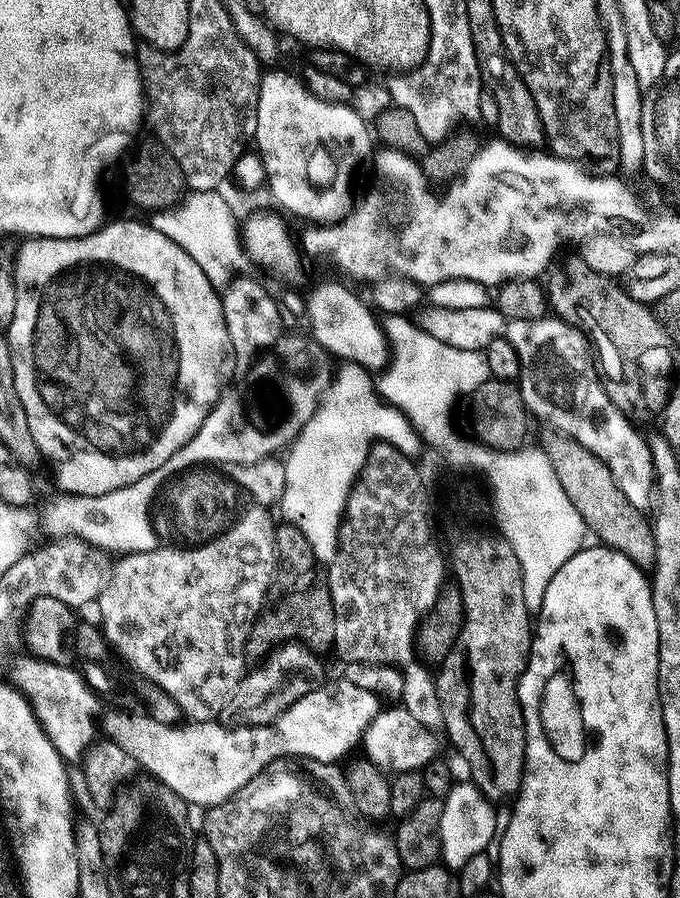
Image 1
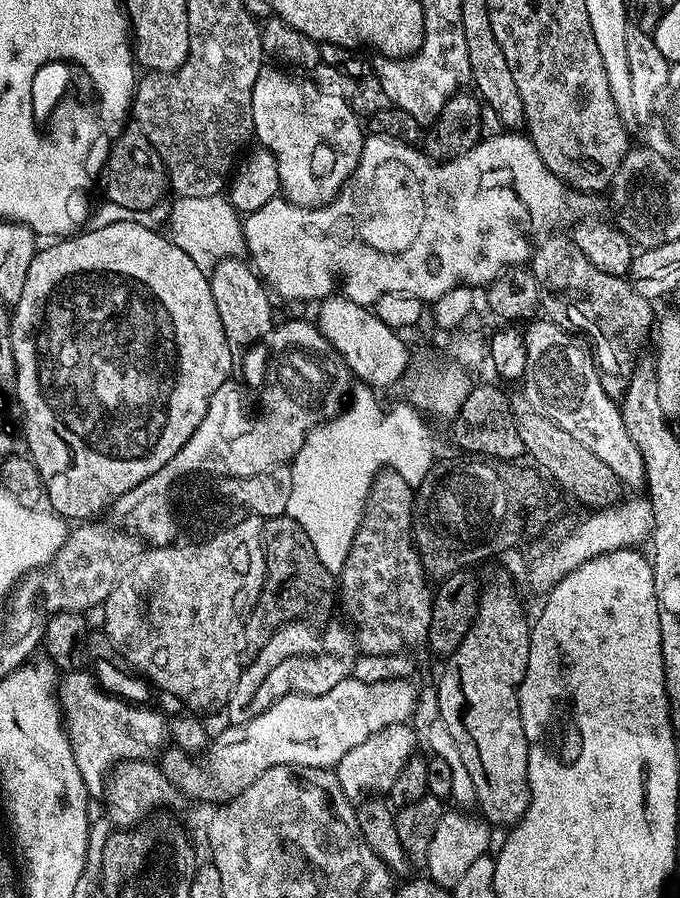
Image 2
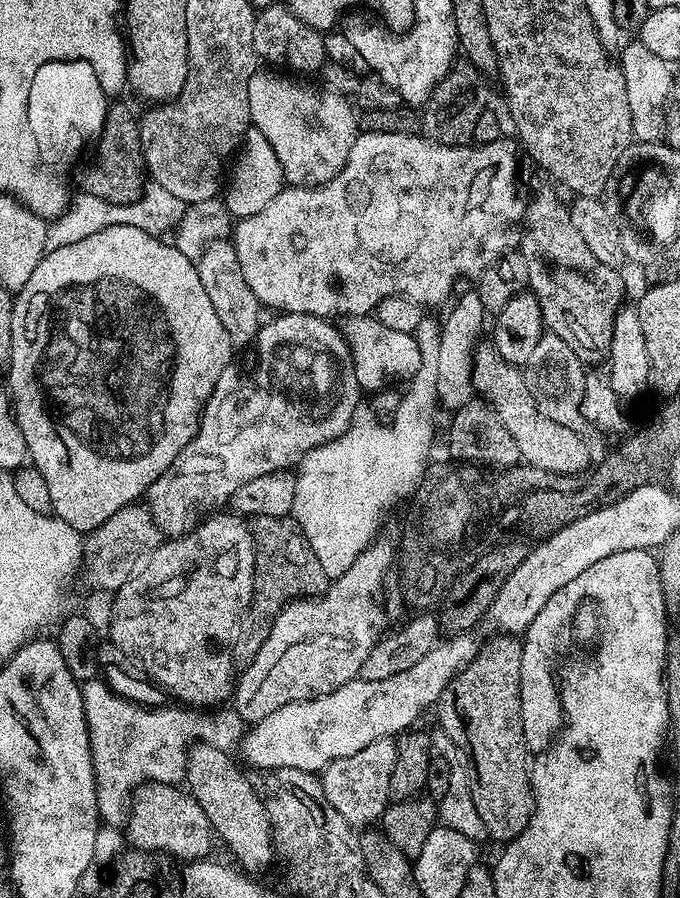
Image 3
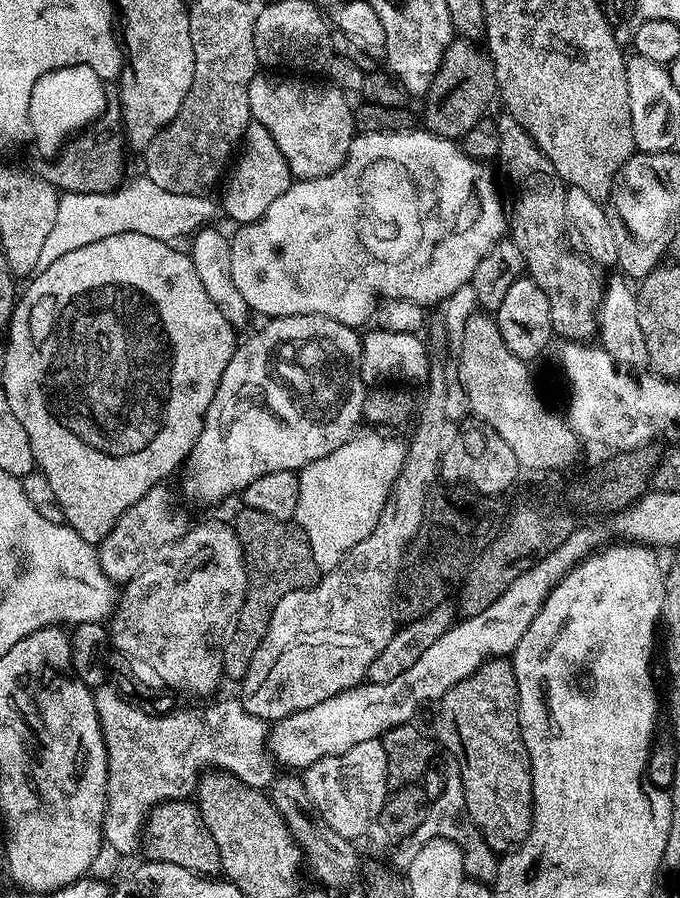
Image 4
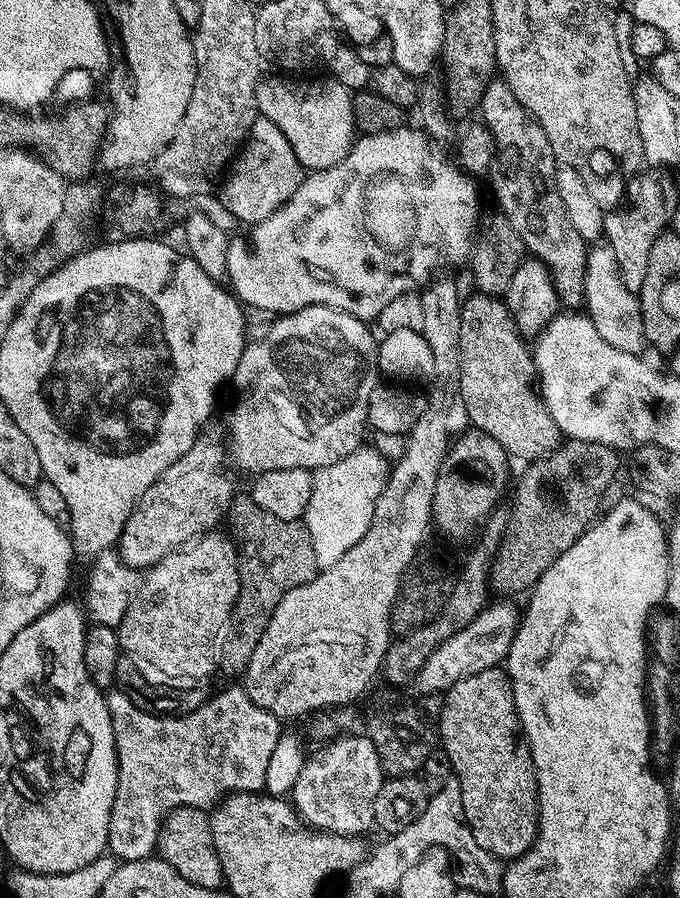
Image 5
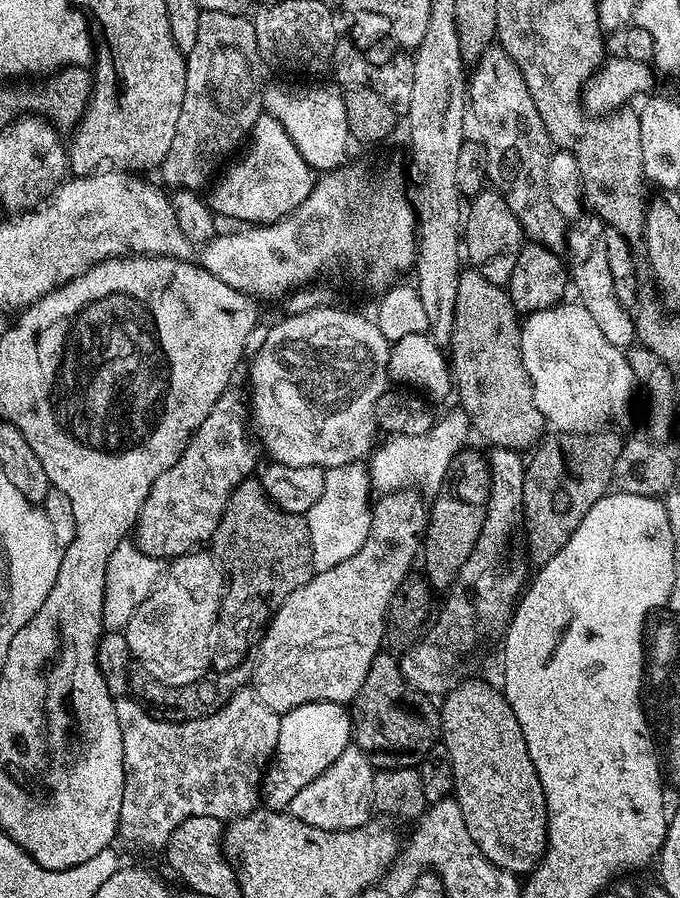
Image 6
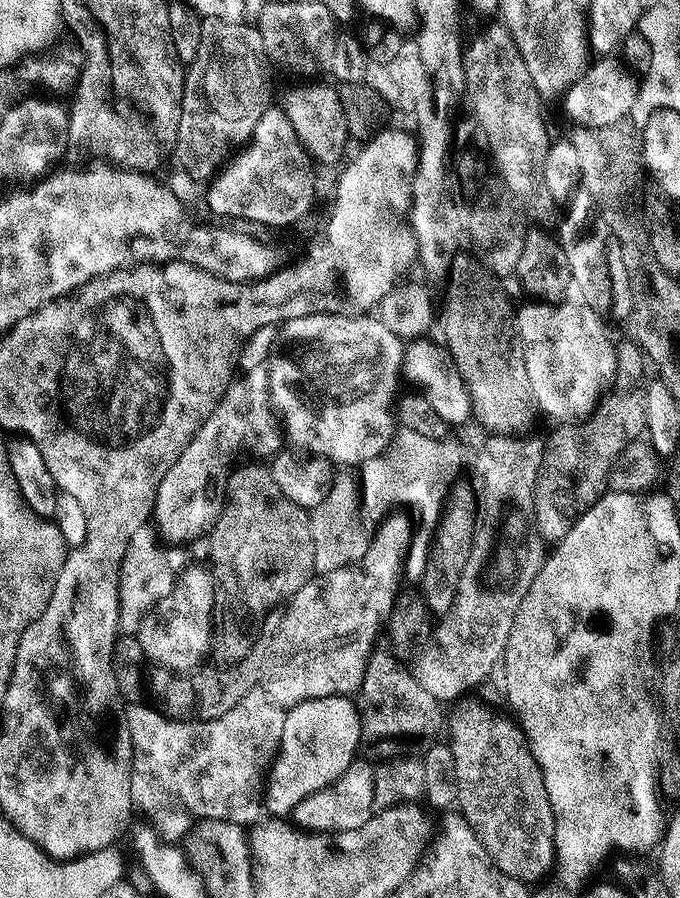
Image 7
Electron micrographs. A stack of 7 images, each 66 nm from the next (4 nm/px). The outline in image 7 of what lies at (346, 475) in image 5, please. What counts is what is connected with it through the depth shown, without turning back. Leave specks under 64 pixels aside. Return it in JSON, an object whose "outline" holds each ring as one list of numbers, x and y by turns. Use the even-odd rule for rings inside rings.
{"outline":[[337,475,330,486,330,494,317,508,311,509,312,537,314,538,314,566,316,572,327,574,339,568,349,567,364,557,366,536,360,529,361,487,357,477]]}

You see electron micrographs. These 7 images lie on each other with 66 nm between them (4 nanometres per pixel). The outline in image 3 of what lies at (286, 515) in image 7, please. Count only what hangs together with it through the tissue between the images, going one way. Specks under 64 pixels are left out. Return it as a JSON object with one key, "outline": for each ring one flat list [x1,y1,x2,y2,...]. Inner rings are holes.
{"outline":[[291,515,278,518,251,517,252,545,254,546,254,590,250,606,244,611,240,626,232,641,233,669,243,670,254,662,254,654,266,642,278,614,285,604,320,596,330,583,326,570,322,570,306,534]]}

